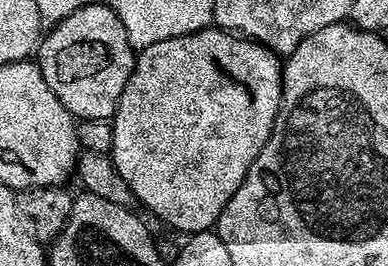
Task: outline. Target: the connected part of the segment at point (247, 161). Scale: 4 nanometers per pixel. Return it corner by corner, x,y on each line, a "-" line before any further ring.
217,28
197,30
184,36
172,36
172,40
159,40
158,43
148,44
148,48
137,51
132,76
128,76
124,92
120,92
118,107
112,119
112,148
109,153
116,172
124,176
124,184
128,184
133,201
139,202
143,211
151,210
164,225
179,230
182,236
209,231
224,212
228,200
232,200
236,188
240,188
248,168
256,160
256,156
260,156
264,144
268,144
268,136
274,127
282,99
282,67
279,55
273,54
267,46

